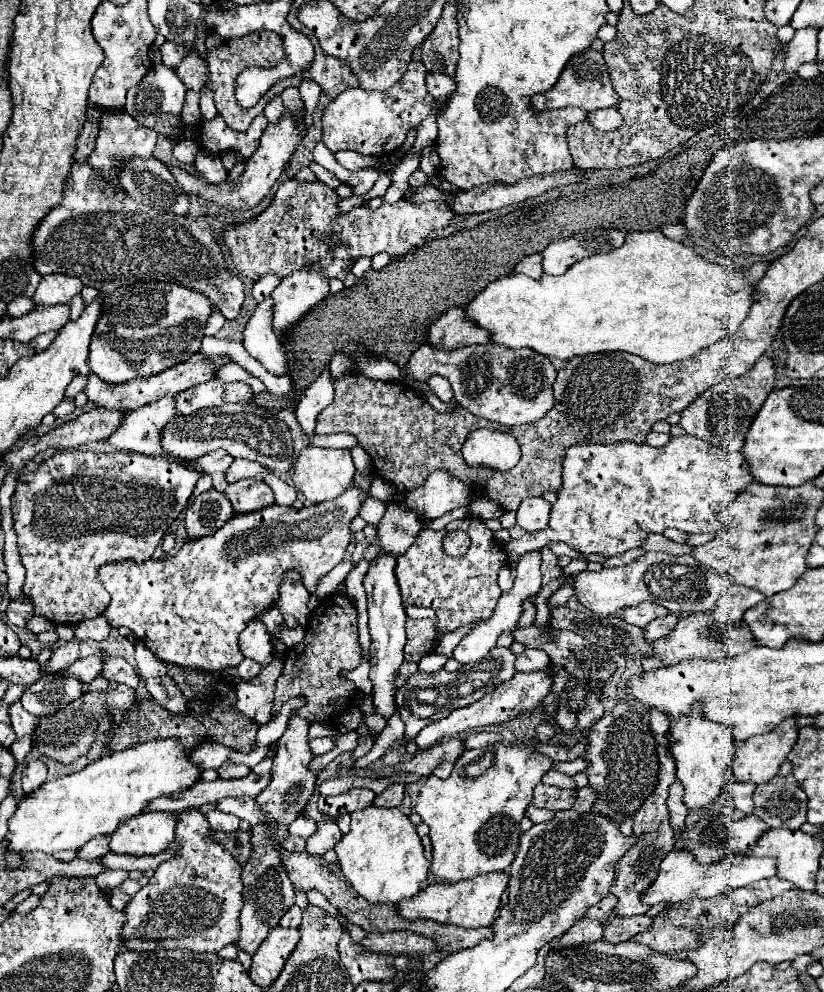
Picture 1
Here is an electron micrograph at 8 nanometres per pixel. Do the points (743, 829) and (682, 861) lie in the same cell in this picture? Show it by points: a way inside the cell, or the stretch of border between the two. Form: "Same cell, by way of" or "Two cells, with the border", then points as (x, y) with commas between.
Two cells, with the border (681, 850), (692, 853), (699, 863), (707, 865), (725, 860), (727, 857), (746, 857), (752, 854)

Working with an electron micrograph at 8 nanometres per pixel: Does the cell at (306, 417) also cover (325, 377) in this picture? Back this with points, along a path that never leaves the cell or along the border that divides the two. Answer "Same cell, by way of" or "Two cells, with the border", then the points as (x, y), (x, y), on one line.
Same cell, by way of (314, 397)

